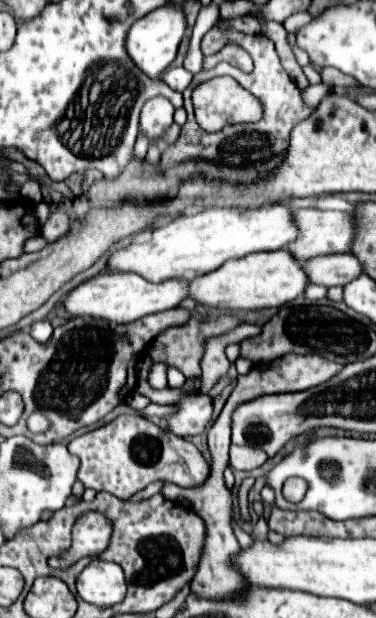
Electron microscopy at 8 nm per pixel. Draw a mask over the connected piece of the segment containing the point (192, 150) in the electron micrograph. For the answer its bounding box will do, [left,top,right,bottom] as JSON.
[159,28,313,174]

